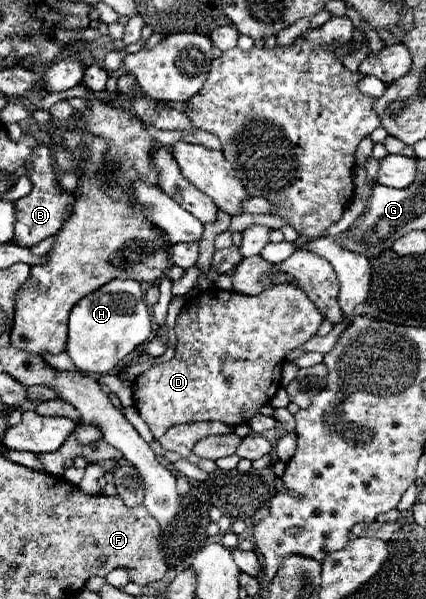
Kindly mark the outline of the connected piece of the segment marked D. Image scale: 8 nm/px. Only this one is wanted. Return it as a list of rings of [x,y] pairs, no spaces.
[[[289,284],[267,288],[257,296],[225,292],[219,288],[199,292],[195,298],[187,300],[177,316],[175,356],[161,366],[153,366],[135,380],[135,408],[155,438],[161,438],[171,426],[183,422],[217,420],[229,426],[247,424],[255,416],[257,408],[267,404],[281,388],[281,368],[287,354],[315,336],[321,322],[321,312],[313,302],[309,302],[305,292]]]

